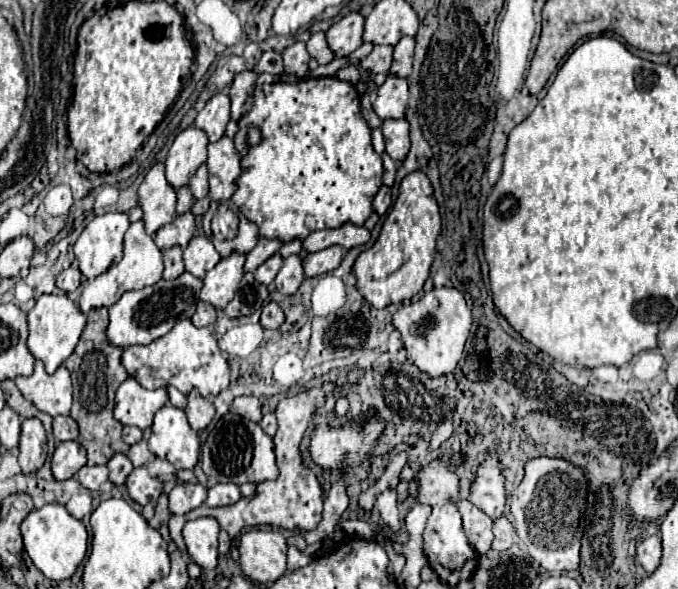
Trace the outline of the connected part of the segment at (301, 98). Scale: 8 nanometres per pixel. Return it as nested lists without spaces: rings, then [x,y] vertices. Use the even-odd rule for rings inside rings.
[[[312,77],[298,83],[270,83],[256,85],[252,109],[238,121],[240,129],[234,137],[236,149],[246,155],[240,157],[242,175],[232,201],[254,221],[260,229],[260,237],[280,239],[282,243],[296,237],[306,239],[312,231],[340,227],[342,223],[358,223],[372,215],[372,199],[382,185],[382,159],[372,147],[370,127],[360,113],[360,95],[354,85],[338,77]],[[248,127],[258,127],[262,139],[258,145],[248,147]]]

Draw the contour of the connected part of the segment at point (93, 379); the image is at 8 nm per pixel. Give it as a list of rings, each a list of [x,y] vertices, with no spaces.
[[[106,307],[90,309],[88,323],[80,335],[80,341],[74,353],[64,361],[66,369],[72,373],[74,383],[74,405],[70,417],[80,427],[78,443],[88,453],[88,465],[106,465],[114,453],[128,451],[128,445],[122,441],[122,423],[112,417],[114,393],[118,385],[128,377],[124,365],[120,363],[124,347],[108,343],[106,327],[108,327],[108,309]]]

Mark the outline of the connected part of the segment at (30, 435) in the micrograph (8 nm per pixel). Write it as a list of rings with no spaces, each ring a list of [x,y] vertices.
[[[26,417],[22,421],[18,449],[20,449],[18,463],[22,467],[22,473],[36,473],[44,465],[48,447],[46,447],[46,431],[40,419]]]

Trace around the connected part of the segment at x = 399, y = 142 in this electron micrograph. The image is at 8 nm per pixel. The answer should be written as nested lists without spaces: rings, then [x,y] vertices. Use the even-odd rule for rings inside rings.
[[[386,119],[380,129],[386,139],[386,153],[394,161],[402,161],[410,151],[408,121],[406,119]]]

